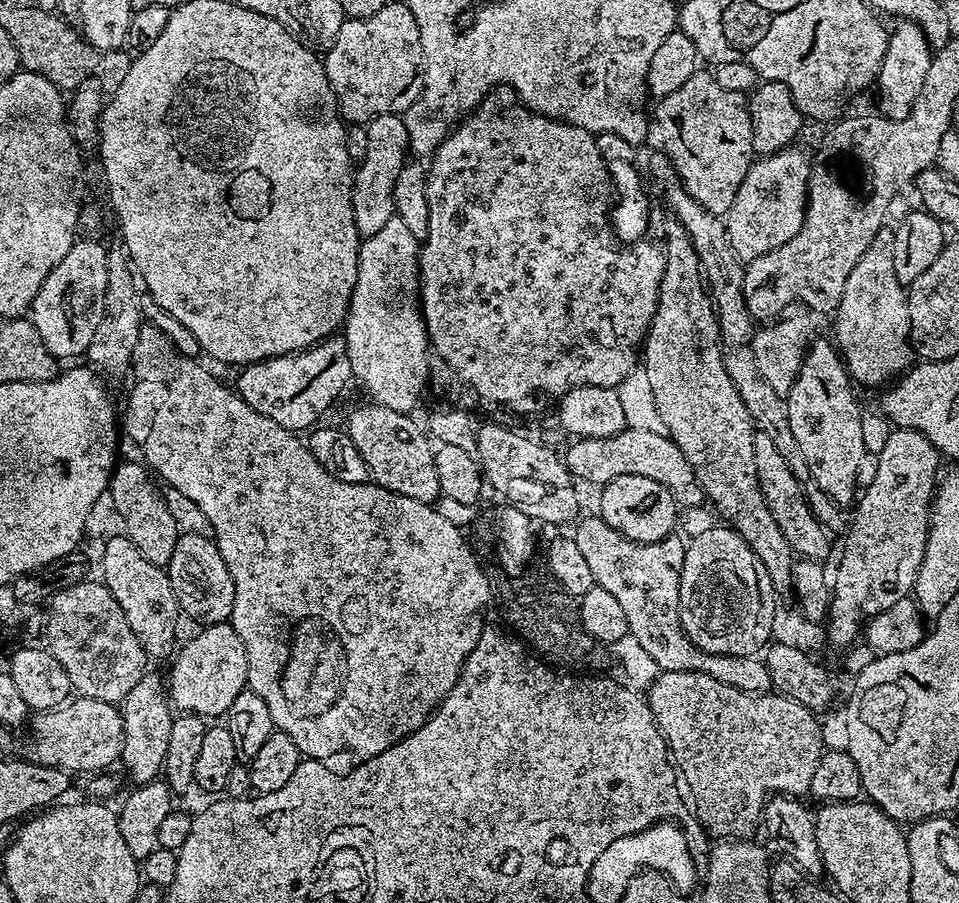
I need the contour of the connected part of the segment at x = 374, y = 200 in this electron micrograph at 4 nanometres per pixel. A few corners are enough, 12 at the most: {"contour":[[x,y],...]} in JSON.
{"contour":[[403,119],[367,121],[366,158],[352,178],[361,237],[396,211],[394,182],[409,155]]}

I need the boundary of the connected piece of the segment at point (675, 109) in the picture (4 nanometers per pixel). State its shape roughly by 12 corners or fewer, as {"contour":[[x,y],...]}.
{"contour":[[698,70],[654,128],[686,191],[730,210],[754,163],[745,93]]}

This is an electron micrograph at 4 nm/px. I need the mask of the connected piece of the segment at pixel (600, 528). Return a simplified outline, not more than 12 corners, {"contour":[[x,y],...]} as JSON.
{"contour":[[599,515],[578,551],[661,672],[772,688],[759,655],[710,654],[682,630],[686,544],[639,544]]}

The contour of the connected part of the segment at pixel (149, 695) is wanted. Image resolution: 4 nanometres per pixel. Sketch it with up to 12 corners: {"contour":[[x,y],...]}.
{"contour":[[145,671],[120,708],[119,763],[133,785],[163,773],[173,715]]}

